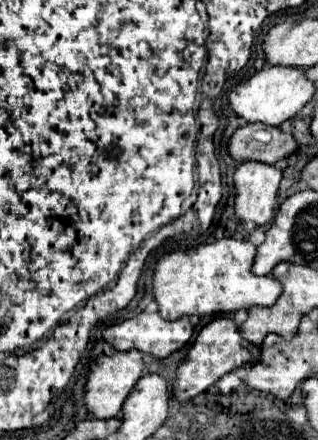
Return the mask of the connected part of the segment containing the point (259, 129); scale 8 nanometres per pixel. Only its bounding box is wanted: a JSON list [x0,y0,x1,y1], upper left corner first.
[228,123,298,163]

